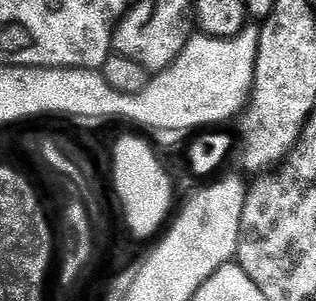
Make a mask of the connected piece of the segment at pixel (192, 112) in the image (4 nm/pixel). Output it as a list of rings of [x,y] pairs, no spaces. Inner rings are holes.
[[[247,24],[236,36],[231,38],[211,38],[209,34],[201,32],[187,37],[186,46],[180,56],[166,70],[157,71],[162,77],[162,124],[154,126],[183,126],[185,122],[199,122],[200,120],[214,120],[224,124],[229,118],[237,119],[245,111],[250,100],[250,89],[254,87],[254,65],[258,55],[259,27]]]

